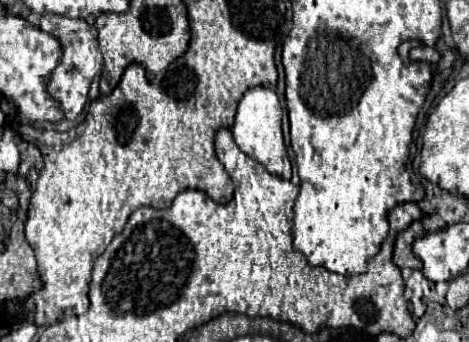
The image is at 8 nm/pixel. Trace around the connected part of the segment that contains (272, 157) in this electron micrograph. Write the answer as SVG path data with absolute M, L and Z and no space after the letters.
M258 86L258 88L250 88L242 96L238 110L236 110L234 126L230 130L232 130L234 142L238 144L238 148L242 152L246 152L250 158L258 160L270 174L290 180L290 160L288 160L288 152L284 146L280 120L282 120L282 106L280 106L276 92L266 86Z

